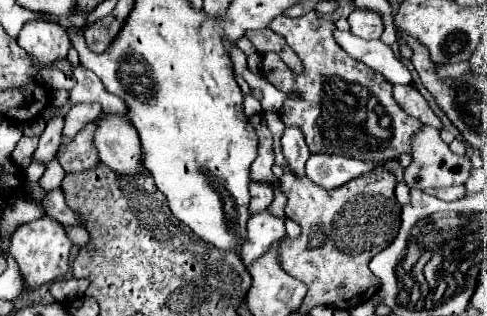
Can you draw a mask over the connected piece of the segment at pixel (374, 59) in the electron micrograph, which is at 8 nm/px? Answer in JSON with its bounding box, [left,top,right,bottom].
[334,30,412,84]

